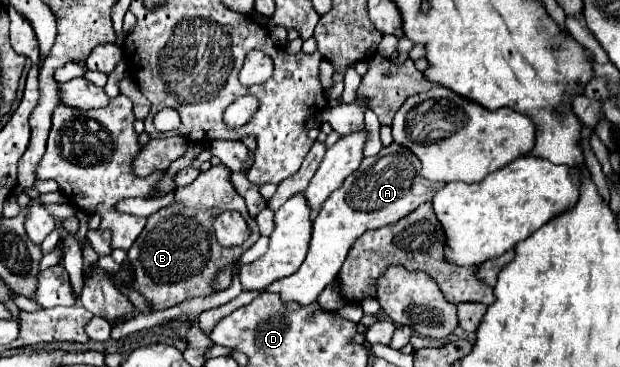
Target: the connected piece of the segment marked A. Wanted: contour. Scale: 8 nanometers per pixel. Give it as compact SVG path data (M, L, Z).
M390 144L376 156L364 158L360 168L348 176L348 180L344 180L344 188L336 190L314 218L310 250L304 264L292 276L270 284L268 290L276 292L282 302L296 302L300 306L314 304L320 292L334 282L356 238L360 238L366 230L382 228L384 224L392 224L404 218L420 204L430 202L442 186L442 182L430 182L422 178L420 162L416 156L412 156L412 152L408 152L408 148L400 148L400 144Z

